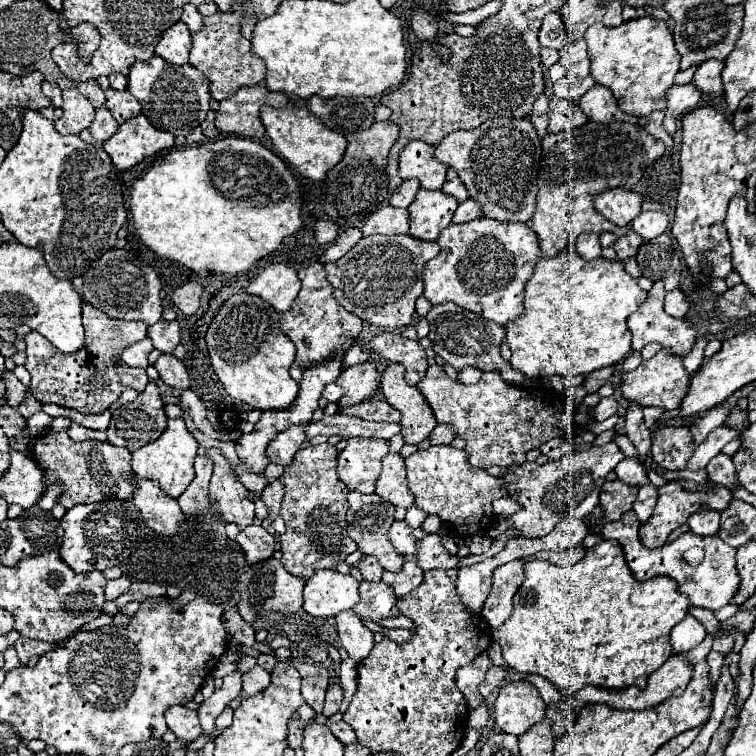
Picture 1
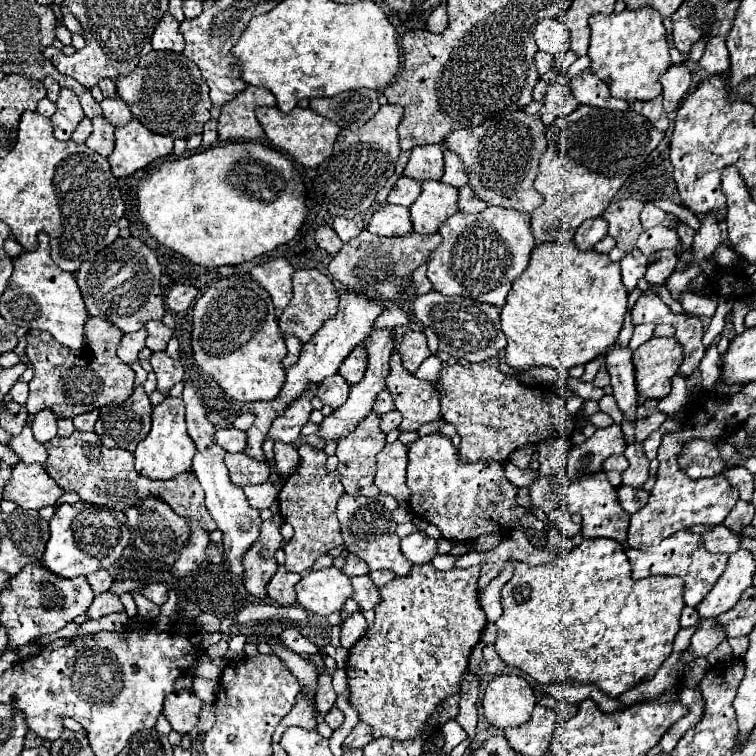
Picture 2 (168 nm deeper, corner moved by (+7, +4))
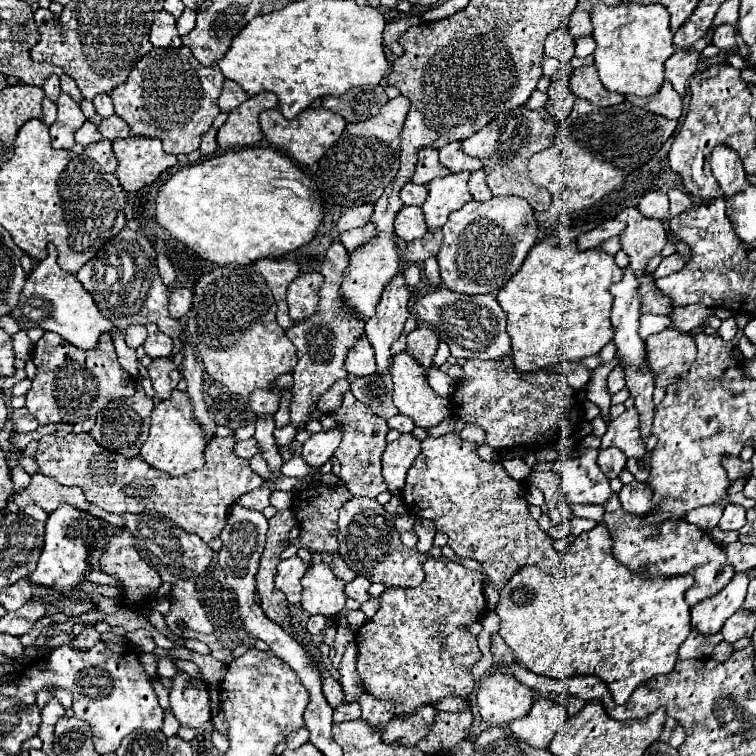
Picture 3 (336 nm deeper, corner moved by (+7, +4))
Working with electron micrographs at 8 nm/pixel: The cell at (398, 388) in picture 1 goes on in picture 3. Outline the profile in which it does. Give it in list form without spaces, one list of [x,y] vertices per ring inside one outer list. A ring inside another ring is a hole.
[[[398,353],[392,359],[390,365],[390,375],[394,379],[394,405],[398,407],[400,413],[408,415],[414,419],[416,427],[436,427],[440,421],[444,421],[450,415],[450,399],[440,397],[426,379],[426,369],[410,355],[410,353]]]

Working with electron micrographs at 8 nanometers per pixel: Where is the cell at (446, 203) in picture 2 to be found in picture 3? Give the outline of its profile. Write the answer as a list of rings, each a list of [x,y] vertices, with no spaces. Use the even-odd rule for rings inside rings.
[[[450,173],[446,177],[436,177],[428,183],[428,199],[422,205],[428,229],[438,229],[448,221],[448,215],[460,209],[472,199],[468,191],[470,173]]]

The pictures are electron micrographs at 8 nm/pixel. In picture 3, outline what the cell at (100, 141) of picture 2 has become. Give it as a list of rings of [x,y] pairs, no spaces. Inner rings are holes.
[[[100,141],[100,143],[92,143],[92,147],[86,147],[84,151],[92,161],[96,161],[104,171],[108,173],[116,173],[118,161],[112,153],[112,143],[110,141]]]

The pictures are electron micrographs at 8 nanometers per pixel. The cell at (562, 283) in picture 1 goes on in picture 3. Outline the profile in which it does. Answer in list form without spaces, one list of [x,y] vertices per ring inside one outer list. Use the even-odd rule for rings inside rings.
[[[552,235],[532,247],[524,265],[516,275],[512,275],[506,285],[498,291],[496,301],[506,311],[508,335],[512,339],[512,361],[514,369],[520,373],[530,373],[536,369],[554,367],[562,361],[580,361],[584,357],[600,353],[600,349],[612,341],[614,327],[610,321],[612,295],[610,285],[622,279],[622,269],[614,263],[614,257],[600,251],[588,249],[578,251],[576,241],[570,235]]]

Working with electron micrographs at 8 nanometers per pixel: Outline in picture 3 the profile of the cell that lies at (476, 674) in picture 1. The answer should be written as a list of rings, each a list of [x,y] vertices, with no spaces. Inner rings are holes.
[[[438,711],[434,717],[428,735],[418,741],[418,747],[428,755],[442,755],[452,749],[460,739],[468,737],[472,725],[472,711],[462,713],[444,713]]]

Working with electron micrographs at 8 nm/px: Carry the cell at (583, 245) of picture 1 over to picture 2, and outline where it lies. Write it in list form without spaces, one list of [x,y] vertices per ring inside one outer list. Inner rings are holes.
[[[602,217],[588,219],[588,221],[584,221],[584,223],[578,227],[578,231],[576,231],[576,235],[574,235],[574,243],[576,243],[576,247],[578,247],[580,251],[588,251],[588,249],[592,249],[602,237],[606,237],[606,233],[608,233],[608,225],[604,223]]]

